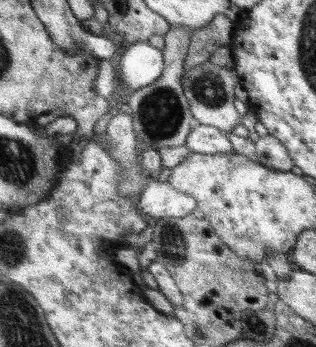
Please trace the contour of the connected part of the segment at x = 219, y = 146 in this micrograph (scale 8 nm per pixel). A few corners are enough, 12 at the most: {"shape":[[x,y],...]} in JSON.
{"shape":[[197,124],[184,143],[194,153],[231,154],[227,132]]}

